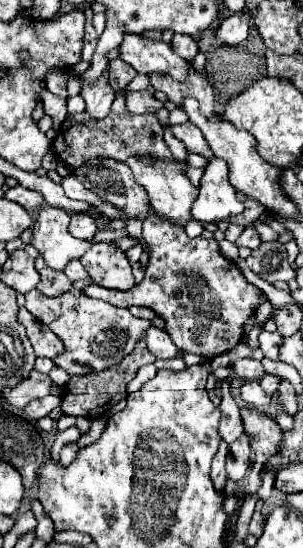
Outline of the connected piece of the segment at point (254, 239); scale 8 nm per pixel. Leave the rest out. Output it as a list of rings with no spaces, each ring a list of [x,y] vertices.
[[[244,229],[244,233],[236,241],[238,247],[248,247],[248,249],[256,249],[256,247],[260,247],[260,243],[262,243],[262,239],[254,229]]]

